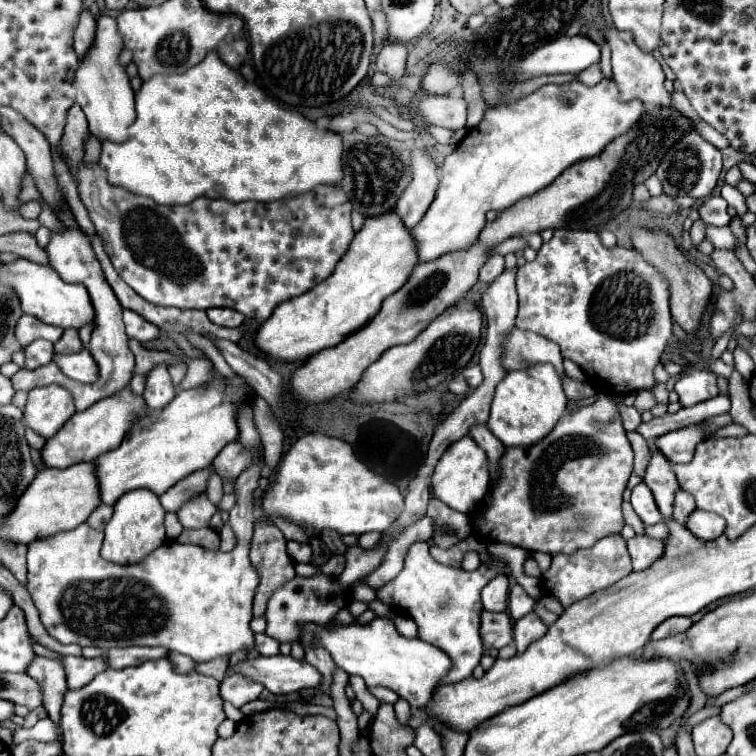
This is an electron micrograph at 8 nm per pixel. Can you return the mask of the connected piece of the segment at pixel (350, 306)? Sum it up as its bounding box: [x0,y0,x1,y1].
[255,211,419,361]

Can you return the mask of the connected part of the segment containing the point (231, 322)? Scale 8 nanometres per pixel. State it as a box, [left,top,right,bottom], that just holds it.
[207,309,245,327]

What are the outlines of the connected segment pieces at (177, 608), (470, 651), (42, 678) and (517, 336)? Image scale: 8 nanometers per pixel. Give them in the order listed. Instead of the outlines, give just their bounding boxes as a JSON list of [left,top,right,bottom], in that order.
[[27,461,263,663],[377,543,499,687],[27,657,67,743],[503,329,565,377]]

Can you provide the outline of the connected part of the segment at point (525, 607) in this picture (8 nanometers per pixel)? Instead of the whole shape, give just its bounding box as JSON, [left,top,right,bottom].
[509,585,535,621]

